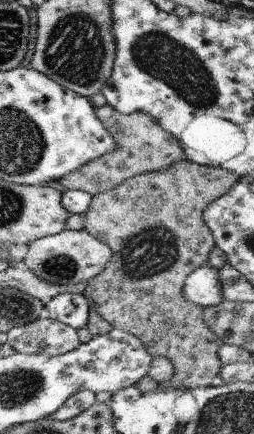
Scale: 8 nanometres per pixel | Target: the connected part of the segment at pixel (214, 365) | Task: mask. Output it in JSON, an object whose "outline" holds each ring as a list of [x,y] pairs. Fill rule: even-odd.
{"outline":[[[180,160],[170,168],[158,172],[144,172],[128,178],[112,188],[91,196],[88,210],[81,215],[83,229],[110,247],[110,260],[106,268],[91,277],[82,294],[94,305],[102,323],[136,336],[153,358],[162,356],[171,363],[171,375],[167,381],[172,390],[214,386],[213,380],[223,363],[216,350],[224,346],[202,320],[202,307],[188,302],[182,296],[182,285],[195,269],[206,264],[208,252],[215,245],[211,232],[203,221],[206,205],[222,196],[238,176],[218,166],[202,166],[192,161]]]}

